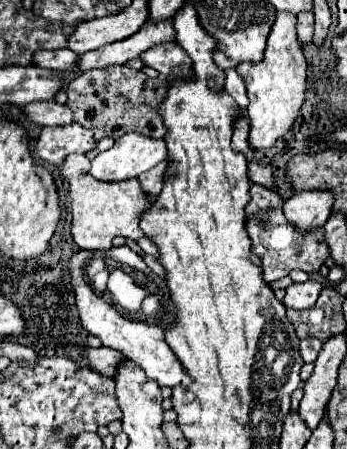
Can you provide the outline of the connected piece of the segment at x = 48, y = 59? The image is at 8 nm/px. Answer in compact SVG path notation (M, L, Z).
M54 49L54 51L34 51L34 65L42 69L74 69L78 55L70 49Z

